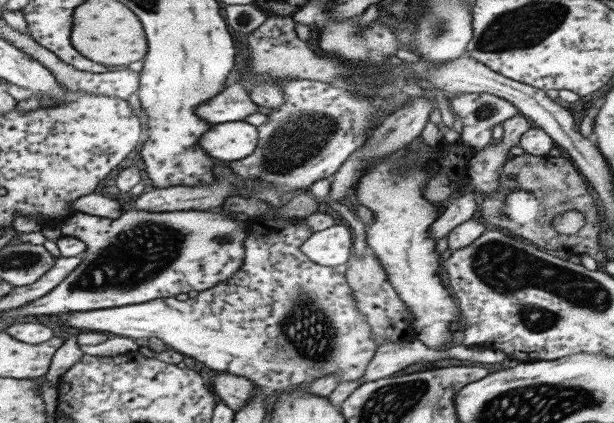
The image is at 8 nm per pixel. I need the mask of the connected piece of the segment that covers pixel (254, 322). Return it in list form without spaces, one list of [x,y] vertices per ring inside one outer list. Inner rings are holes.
[[[278,215],[253,218],[249,223],[251,235],[245,240],[245,264],[241,270],[232,279],[199,292],[195,298],[186,301],[174,297],[157,298],[150,303],[74,312],[63,322],[65,326],[84,328],[86,332],[113,332],[131,339],[159,338],[167,348],[181,353],[188,360],[199,360],[216,373],[234,373],[249,378],[268,396],[272,390],[282,392],[286,387],[310,383],[332,373],[339,376],[339,382],[360,381],[362,384],[365,366],[374,356],[376,343],[369,337],[370,329],[364,315],[354,307],[344,275],[332,267],[316,264],[301,252],[301,244],[313,233],[307,224],[303,224],[304,221],[304,218],[286,219]]]

